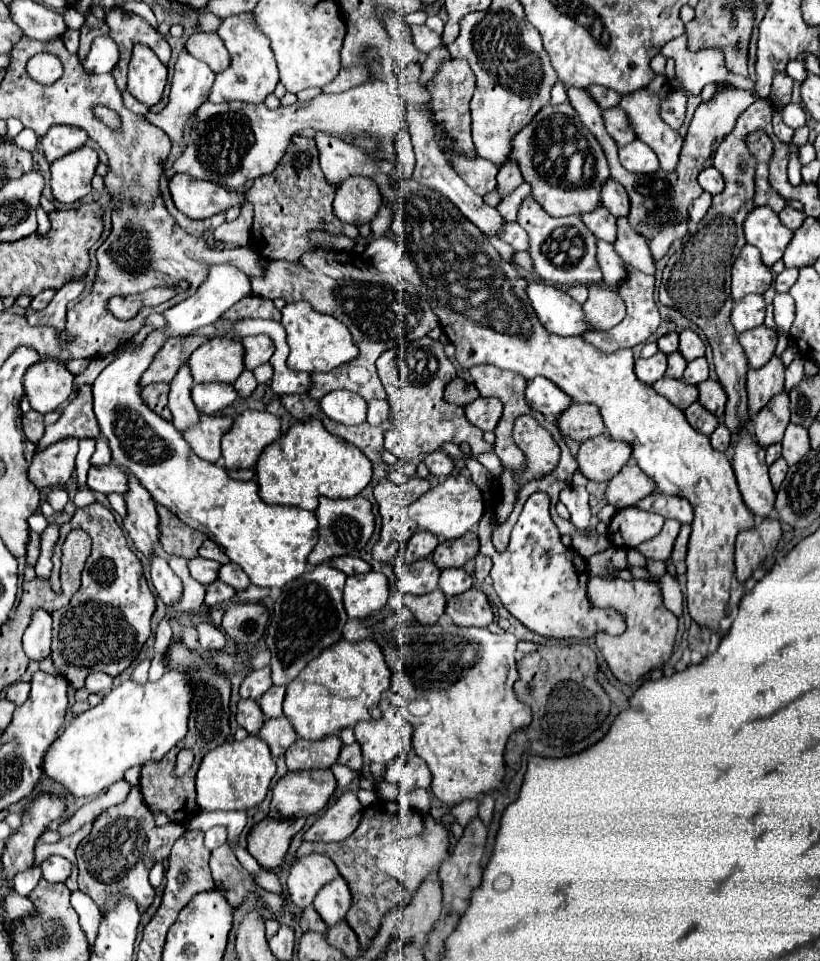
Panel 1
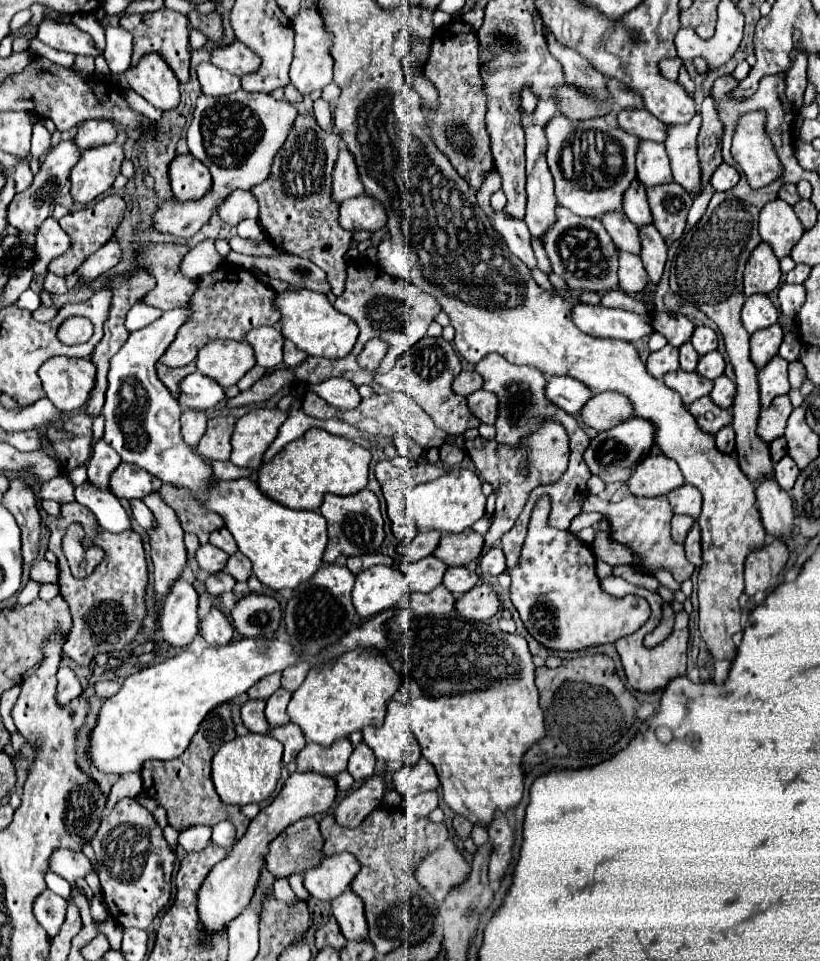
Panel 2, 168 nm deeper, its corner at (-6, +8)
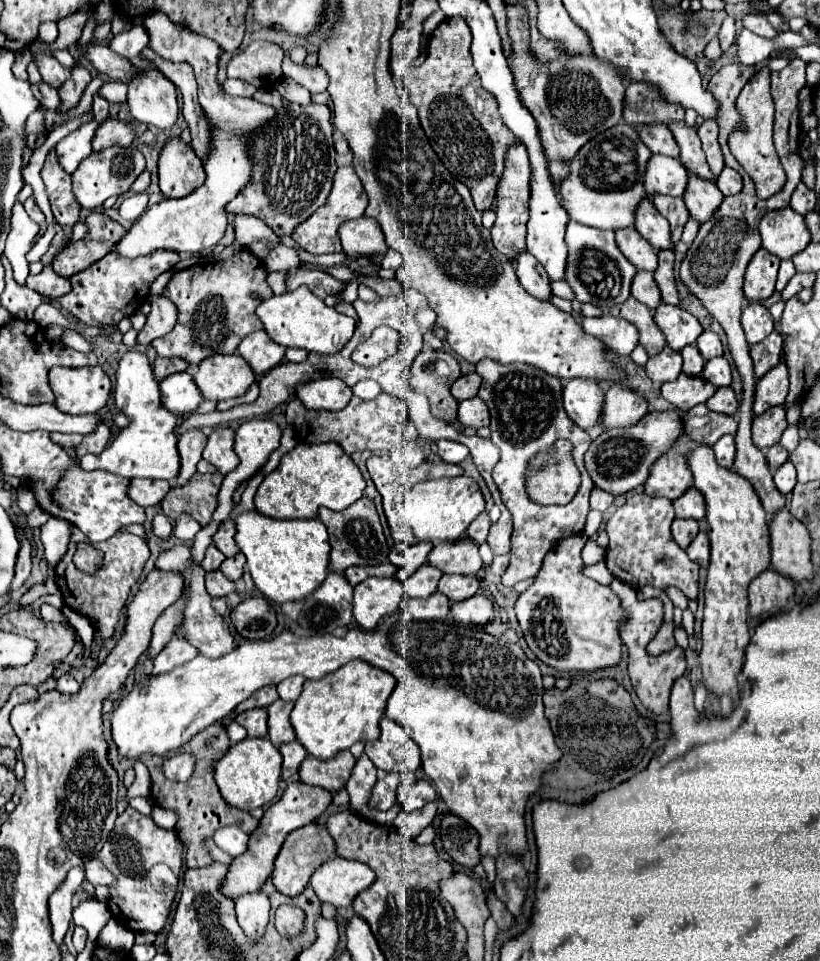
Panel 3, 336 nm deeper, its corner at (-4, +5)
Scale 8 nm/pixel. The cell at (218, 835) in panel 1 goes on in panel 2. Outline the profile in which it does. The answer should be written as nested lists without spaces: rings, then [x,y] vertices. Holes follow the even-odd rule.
[[[221,821],[221,823],[217,823],[215,827],[213,827],[213,843],[217,843],[217,845],[221,845],[221,847],[225,847],[227,851],[233,847],[233,843],[235,843],[235,827],[233,827],[233,823],[231,821]]]

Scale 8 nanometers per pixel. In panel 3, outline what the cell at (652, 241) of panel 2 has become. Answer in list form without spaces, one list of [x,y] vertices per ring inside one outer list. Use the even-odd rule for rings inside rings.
[[[659,250],[659,266],[655,270],[655,282],[661,288],[661,296],[665,304],[679,306],[679,292],[677,292],[677,280],[673,274],[673,264],[675,264],[675,254],[671,250]]]

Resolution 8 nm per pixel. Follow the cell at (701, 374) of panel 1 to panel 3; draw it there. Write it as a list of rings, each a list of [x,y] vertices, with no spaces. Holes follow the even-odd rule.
[[[711,358],[705,364],[705,370],[701,374],[707,382],[711,382],[713,386],[721,388],[721,386],[731,386],[731,366],[725,358]]]

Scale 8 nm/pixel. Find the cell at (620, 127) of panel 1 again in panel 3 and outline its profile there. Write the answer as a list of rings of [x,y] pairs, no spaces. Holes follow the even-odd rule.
[[[639,126],[637,132],[643,138],[645,146],[651,148],[653,154],[665,154],[671,158],[679,158],[679,146],[667,126]]]

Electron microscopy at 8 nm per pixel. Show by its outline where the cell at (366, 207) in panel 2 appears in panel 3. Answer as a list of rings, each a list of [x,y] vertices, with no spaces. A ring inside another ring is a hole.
[[[357,218],[353,222],[343,222],[339,228],[343,252],[349,258],[375,258],[375,256],[385,256],[387,242],[383,238],[383,232],[379,230],[379,224],[371,218]]]

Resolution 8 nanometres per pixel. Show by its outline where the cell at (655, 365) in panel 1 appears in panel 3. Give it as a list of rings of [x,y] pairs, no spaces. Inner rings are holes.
[[[665,346],[659,356],[649,358],[649,362],[645,364],[645,372],[653,382],[665,384],[665,382],[675,380],[681,374],[681,364],[683,364],[681,354]]]

